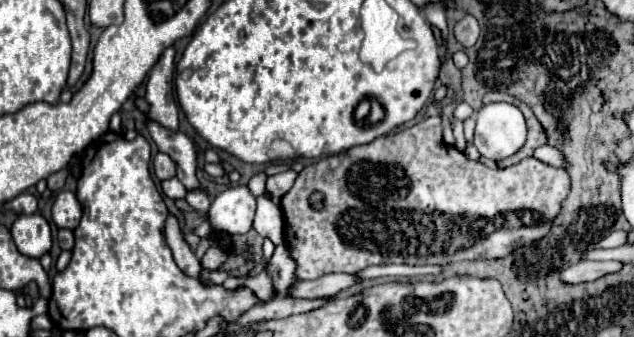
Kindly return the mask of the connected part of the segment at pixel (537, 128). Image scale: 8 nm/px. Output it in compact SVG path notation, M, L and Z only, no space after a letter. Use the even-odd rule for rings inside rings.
M490 93L490 95L486 95L486 103L488 103L488 101L506 101L506 103L516 105L516 107L524 113L524 117L526 117L526 125L528 125L528 141L526 141L526 145L520 149L520 153L512 155L512 159L504 159L504 161L500 161L500 163L498 163L500 167L516 165L516 163L520 163L522 159L532 157L532 153L534 153L536 147L546 145L546 141L548 141L546 131L544 131L542 123L538 121L538 117L534 115L534 111L532 111L524 101L512 97L512 95L508 95L508 93ZM498 97L500 97L500 99L498 99Z

